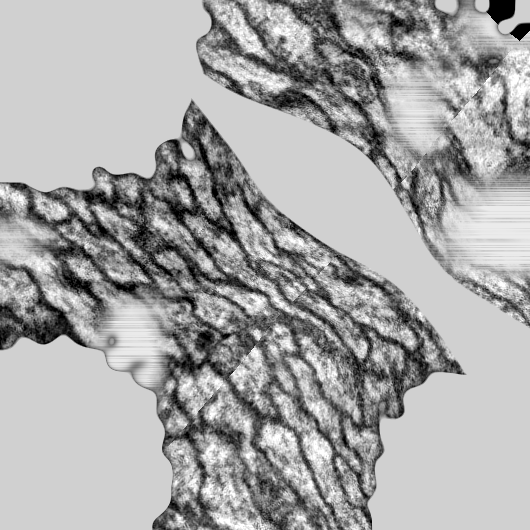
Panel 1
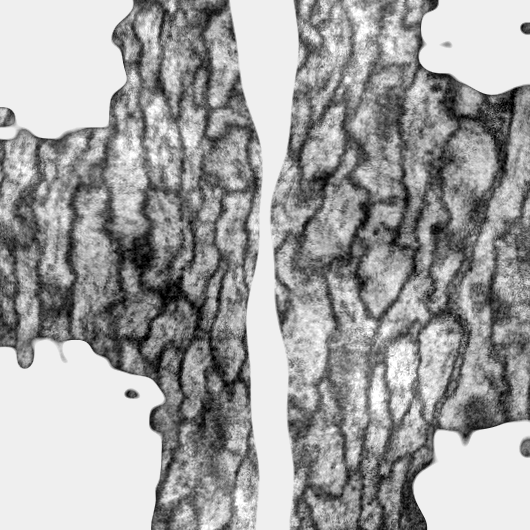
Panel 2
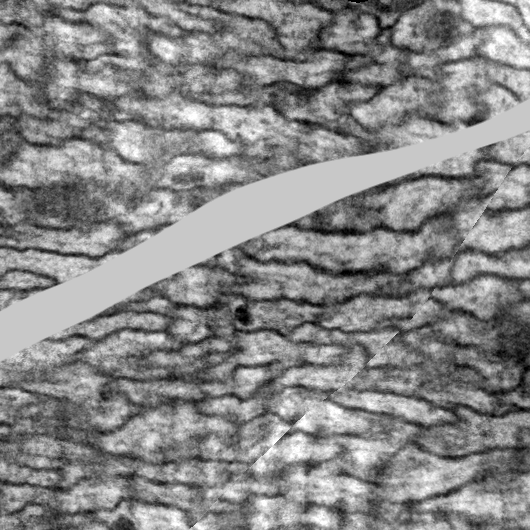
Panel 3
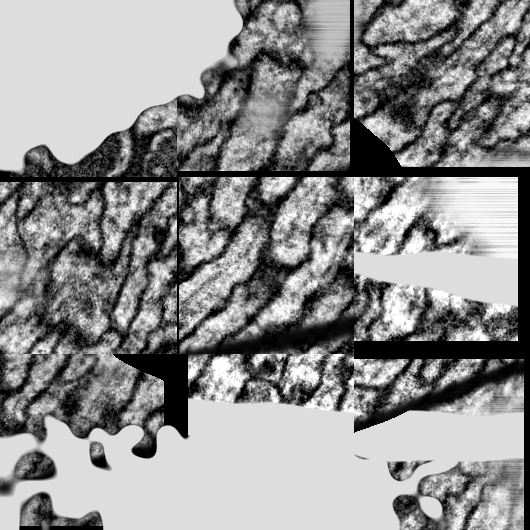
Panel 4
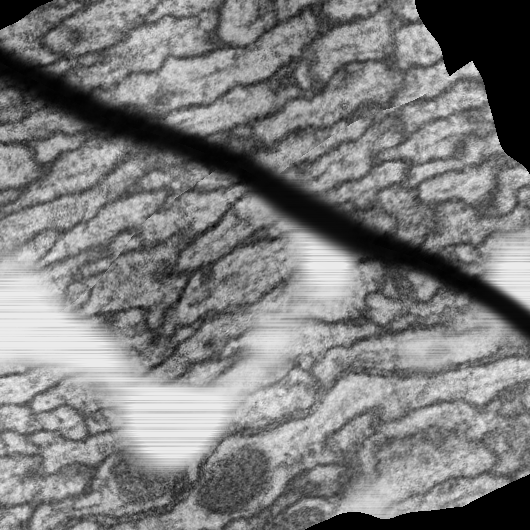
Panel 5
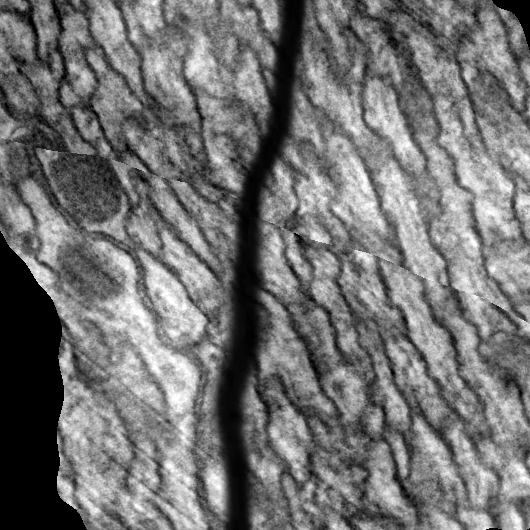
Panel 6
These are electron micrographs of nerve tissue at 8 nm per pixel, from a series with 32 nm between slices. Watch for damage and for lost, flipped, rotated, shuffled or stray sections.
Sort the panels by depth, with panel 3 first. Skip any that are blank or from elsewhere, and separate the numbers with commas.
3, 1, 4, 5, 6, 2

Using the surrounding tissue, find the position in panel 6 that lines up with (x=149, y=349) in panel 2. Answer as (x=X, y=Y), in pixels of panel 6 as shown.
(x=286, y=177)

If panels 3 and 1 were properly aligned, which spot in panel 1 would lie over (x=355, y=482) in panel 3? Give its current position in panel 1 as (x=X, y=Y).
(x=330, y=113)

